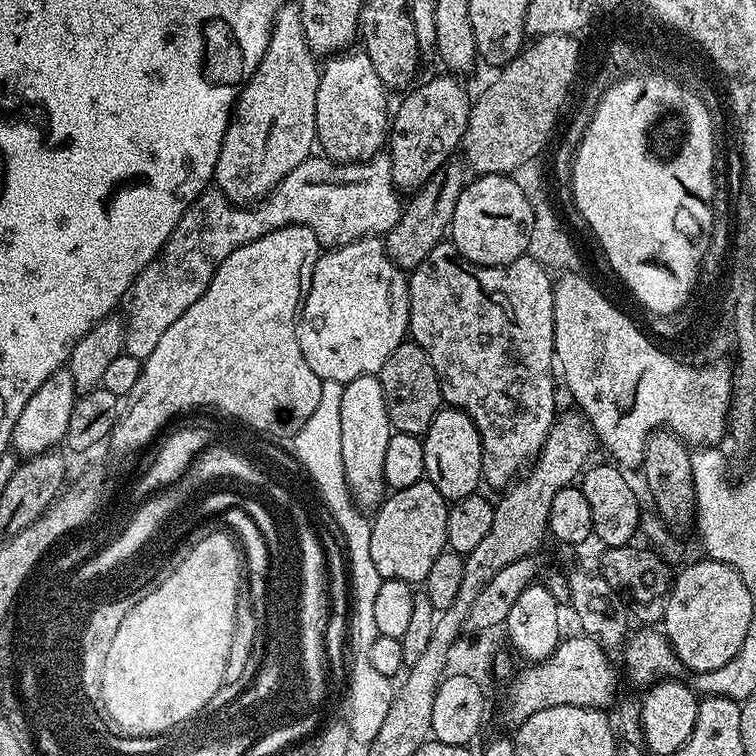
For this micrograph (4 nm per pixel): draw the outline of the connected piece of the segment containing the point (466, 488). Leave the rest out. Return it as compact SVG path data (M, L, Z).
M441 407L430 422L424 441L424 475L445 500L455 502L473 495L481 487L482 442L474 422L461 408Z

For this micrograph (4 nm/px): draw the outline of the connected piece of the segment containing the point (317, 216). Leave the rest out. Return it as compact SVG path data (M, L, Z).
M313 154L294 166L294 170L282 178L279 186L255 206L233 204L219 188L205 188L204 193L184 211L160 253L141 270L140 277L132 285L132 309L126 315L124 325L124 352L144 361L154 351L154 346L158 346L158 338L166 334L168 327L178 322L178 318L182 318L182 314L186 314L186 310L190 310L190 306L194 306L194 302L206 294L206 286L210 286L210 278L214 278L218 266L222 266L222 262L226 262L234 250L262 238L262 234L270 234L282 226L301 224L314 230L318 242L325 249L340 248L364 236L389 232L398 222L402 211L399 195L401 193L392 180L392 157L387 154L377 154L371 160L361 160L359 164L342 164L323 155Z

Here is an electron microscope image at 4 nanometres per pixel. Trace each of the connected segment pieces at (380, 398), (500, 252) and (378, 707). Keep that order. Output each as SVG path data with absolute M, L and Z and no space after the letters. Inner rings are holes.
M379 375L359 376L344 385L342 390L342 470L346 470L348 489L351 490L353 500L360 505L361 509L375 509L386 495L384 482L386 446L390 446L393 431Z
M511 175L503 176L481 176L475 177L476 181L465 183L462 194L458 198L458 206L454 206L454 218L452 219L452 227L450 229L450 243L469 260L471 264L481 264L487 268L500 268L504 264L513 264L518 257L525 255L528 251L528 243L530 242L531 228L534 226L534 214L531 212L531 206L527 202L526 194L519 189L519 186L512 180Z
M350 614L348 621L348 644L352 647L352 669L348 672L348 717L346 723L353 741L357 745L367 746L378 738L378 730L382 730L382 721L390 714L394 695L393 681L386 674L378 674L370 662L370 646L379 638L380 631L375 619L364 620L364 614Z

